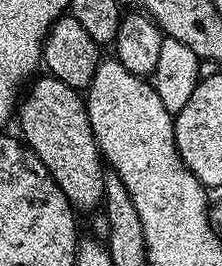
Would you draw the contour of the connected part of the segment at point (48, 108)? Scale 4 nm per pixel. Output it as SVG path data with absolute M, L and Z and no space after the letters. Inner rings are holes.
M54 77L39 78L23 91L19 99L19 133L28 149L36 153L38 160L42 160L54 184L58 184L62 196L66 196L66 200L72 205L73 211L92 210L95 206L97 209L104 200L106 163L100 157L96 138L90 128L85 95Z

